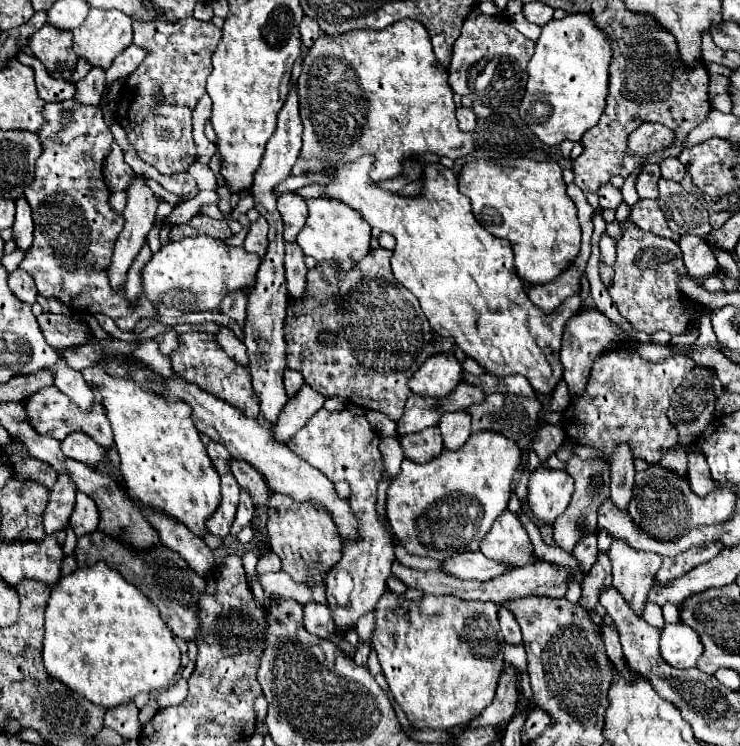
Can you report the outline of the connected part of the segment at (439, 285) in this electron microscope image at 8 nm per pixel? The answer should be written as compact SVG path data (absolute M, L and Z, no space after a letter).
M364 155L354 163L346 163L342 169L334 171L334 183L326 185L328 195L350 205L352 209L360 211L364 221L372 227L378 227L390 235L396 237L396 247L392 255L392 271L394 277L412 291L424 315L428 317L432 329L442 337L454 337L456 345L474 361L480 363L480 367L496 377L504 375L524 375L532 389L544 395L550 395L558 381L562 379L562 363L560 363L560 339L566 325L566 319L570 319L580 307L582 297L580 293L568 297L558 311L546 315L540 307L536 307L526 291L522 281L514 275L514 255L508 239L498 239L490 235L486 229L480 227L480 223L472 215L470 199L458 191L456 175L450 169L444 169L440 163L424 167L424 189L418 197L406 199L398 197L396 193L384 191L372 183L368 177L372 157Z

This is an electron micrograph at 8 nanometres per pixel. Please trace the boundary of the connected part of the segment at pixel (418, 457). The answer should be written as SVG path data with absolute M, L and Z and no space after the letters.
M428 427L424 431L404 435L404 437L400 437L400 445L404 449L406 459L410 459L414 463L428 463L430 459L438 457L444 449L438 427Z

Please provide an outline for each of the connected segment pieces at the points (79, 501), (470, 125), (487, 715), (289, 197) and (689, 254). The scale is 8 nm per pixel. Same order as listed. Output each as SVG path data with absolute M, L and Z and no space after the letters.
M76 493L76 507L70 517L70 527L74 529L76 537L92 533L98 527L98 521L100 521L100 515L96 509L96 503L88 495Z
M460 105L456 109L456 119L458 119L458 123L460 123L460 127L464 131L474 131L474 127L476 127L476 115L474 115L474 111L470 107Z
M508 665L498 681L498 689L496 689L496 697L494 703L488 705L472 723L470 727L478 727L478 725L494 725L498 721L510 721L514 717L516 711L516 697L518 697L518 689L516 689L516 675L514 675L514 667Z
M286 191L278 195L278 211L284 219L284 239L286 241L296 239L296 235L306 223L306 215L308 215L306 199L300 197L296 191Z
M682 235L680 251L682 261L686 263L686 273L698 283L702 283L704 277L714 273L718 267L716 257L710 253L708 243L698 235Z

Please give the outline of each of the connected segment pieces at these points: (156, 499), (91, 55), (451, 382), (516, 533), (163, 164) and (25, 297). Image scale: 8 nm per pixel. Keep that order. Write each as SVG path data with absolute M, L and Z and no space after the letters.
M100 365L86 367L86 371L80 373L88 383L94 383L100 389L108 419L114 429L114 443L120 453L120 471L128 495L132 499L138 499L144 507L162 511L174 521L184 523L192 533L198 533L198 537L204 537L204 533L208 531L206 521L220 503L220 477L206 453L204 443L200 441L200 433L190 417L190 407L180 401L168 401L164 397L158 397L154 395L154 391L150 393L146 385L142 385L152 373L146 365L130 365L130 379L114 379Z
M90 9L84 23L72 35L74 53L92 67L106 71L114 57L132 45L132 19L122 11Z
M440 353L428 357L424 365L410 377L408 387L412 393L422 393L424 397L446 397L460 383L462 365L452 353Z
M508 509L494 521L486 539L482 539L480 551L506 567L522 567L534 561L532 541L518 515Z
M162 17L156 21L134 21L134 45L142 47L146 51L144 61L138 65L138 69L128 77L128 85L124 85L122 99L116 109L116 121L124 127L128 143L136 149L138 157L150 165L154 165L162 175L174 175L186 171L194 159L196 159L196 145L192 139L192 109L198 103L198 99L206 93L206 77L212 71L210 57L214 53L214 47L218 45L222 37L222 31L214 27L212 23L198 21L194 17L170 23Z
M16 269L14 273L10 273L8 277L8 285L12 289L12 293L24 301L24 303L36 303L36 297L38 297L38 291L34 287L34 279L30 279L30 275L26 271L20 271Z

